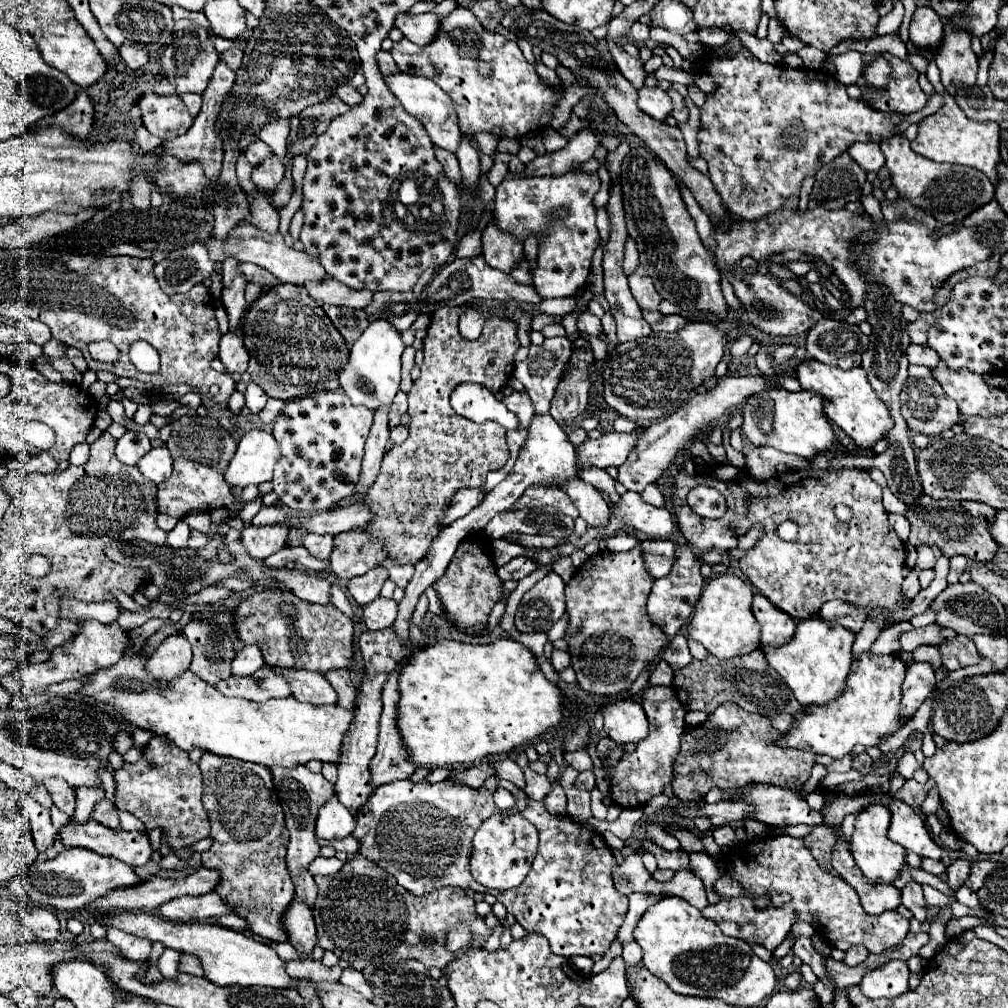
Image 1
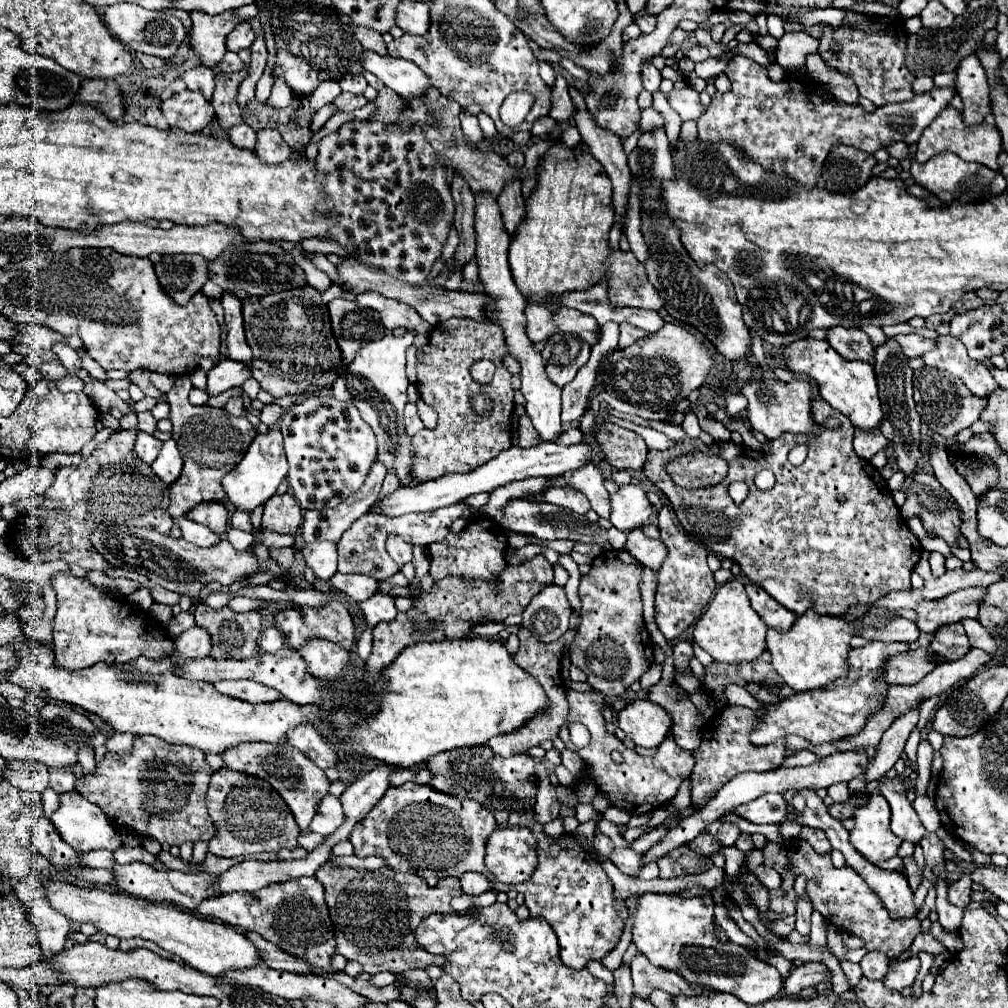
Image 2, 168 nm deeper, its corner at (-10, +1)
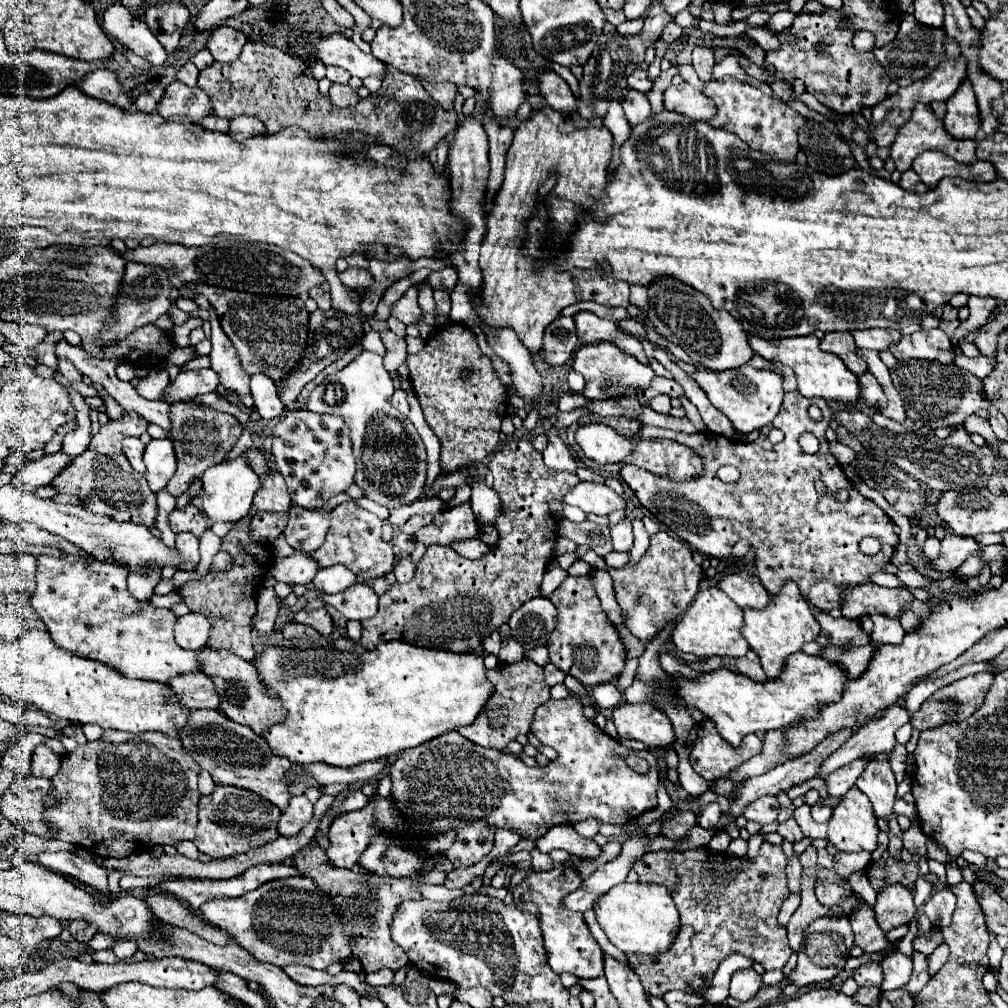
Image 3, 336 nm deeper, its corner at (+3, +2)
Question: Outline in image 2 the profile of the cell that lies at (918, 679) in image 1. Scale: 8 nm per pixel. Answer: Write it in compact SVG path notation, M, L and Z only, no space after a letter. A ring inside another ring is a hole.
M917 704L917 708L909 708L909 712L899 716L895 720L895 724L885 730L885 734L883 734L879 746L877 746L875 760L865 770L865 780L867 782L881 778L899 760L909 734L913 732L913 728L919 722L919 710L921 710L921 704Z

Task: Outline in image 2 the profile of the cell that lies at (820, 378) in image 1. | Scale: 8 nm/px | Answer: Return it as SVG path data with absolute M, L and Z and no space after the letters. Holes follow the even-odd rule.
M797 340L791 346L783 350L783 356L787 360L789 370L795 374L805 374L811 380L819 384L819 394L825 402L829 402L831 408L839 410L845 414L853 426L871 432L877 428L883 420L883 410L879 402L879 392L877 392L877 380L873 374L873 366L867 362L859 360L845 360L841 358L829 344L827 340Z

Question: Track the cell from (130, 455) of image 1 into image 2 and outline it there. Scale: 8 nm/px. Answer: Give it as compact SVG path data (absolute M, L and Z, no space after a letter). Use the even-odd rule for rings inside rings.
M137 432L137 438L135 438L135 452L137 452L137 456L145 462L145 464L151 464L155 458L157 458L157 454L159 454L159 450L161 450L161 440L157 440L153 434L147 434L147 432Z

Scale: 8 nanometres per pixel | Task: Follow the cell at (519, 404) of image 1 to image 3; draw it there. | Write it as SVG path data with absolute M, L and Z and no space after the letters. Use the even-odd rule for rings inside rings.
M510 441L498 447L492 457L488 459L488 469L494 475L494 489L500 497L502 509L492 523L498 531L498 543L490 547L490 551L476 559L468 561L460 557L450 547L430 545L422 559L418 561L416 575L408 583L394 583L382 597L378 605L378 613L372 619L362 621L362 639L360 645L366 649L374 649L376 645L392 639L404 639L412 645L430 647L430 649L444 649L452 653L468 653L482 647L482 641L490 637L496 629L508 623L510 615L524 605L526 601L540 595L540 585L544 571L548 569L550 561L554 559L554 543L556 535L556 515L548 511L548 503L562 499L564 491L576 485L580 479L570 471L550 471L544 461L542 453L538 453L530 441Z

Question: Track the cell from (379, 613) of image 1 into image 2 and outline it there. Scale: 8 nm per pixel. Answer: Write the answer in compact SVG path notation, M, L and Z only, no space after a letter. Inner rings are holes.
M375 592L369 600L361 602L361 610L371 628L377 626L379 622L391 622L397 616L395 598L391 594L383 594L383 592Z

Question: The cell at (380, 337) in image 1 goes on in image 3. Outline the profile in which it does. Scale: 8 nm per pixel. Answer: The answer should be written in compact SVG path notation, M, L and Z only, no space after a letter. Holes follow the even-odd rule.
M364 351L342 371L328 375L308 399L308 411L340 415L348 423L354 459L360 465L354 483L364 491L366 499L372 499L388 511L420 499L428 467L424 443L408 417L402 417L392 407L392 393L392 379L382 365L382 357Z

